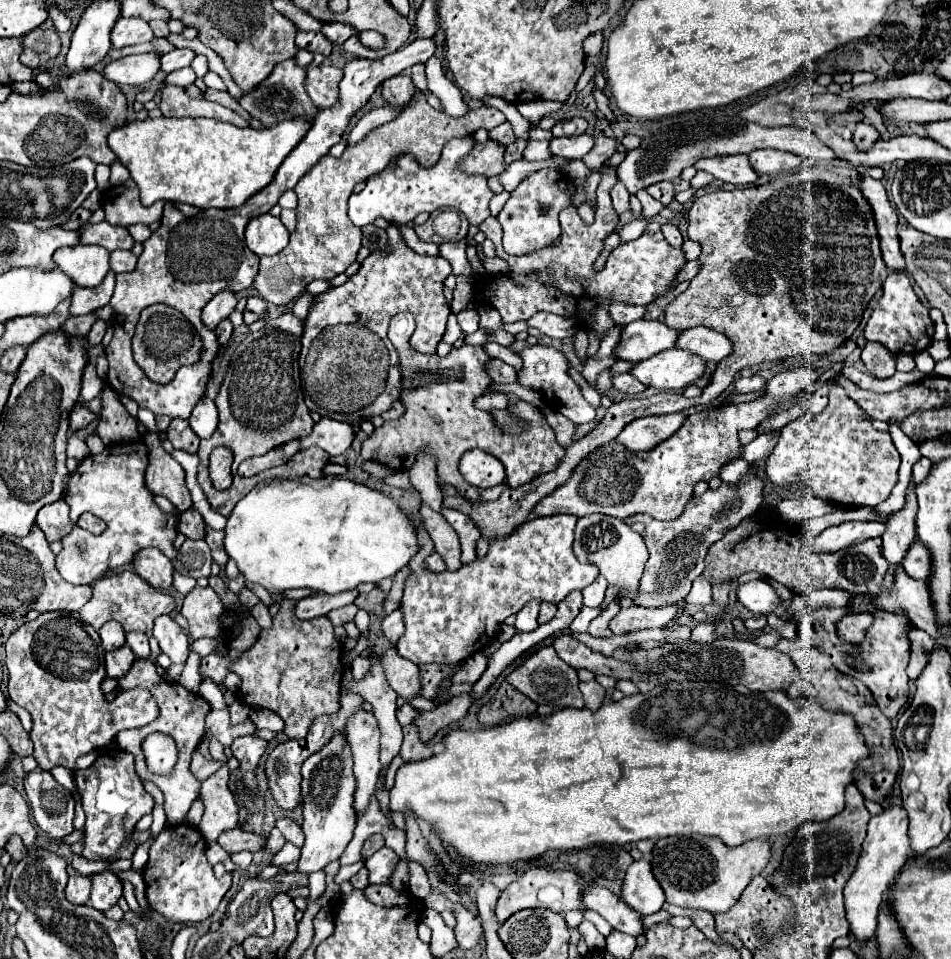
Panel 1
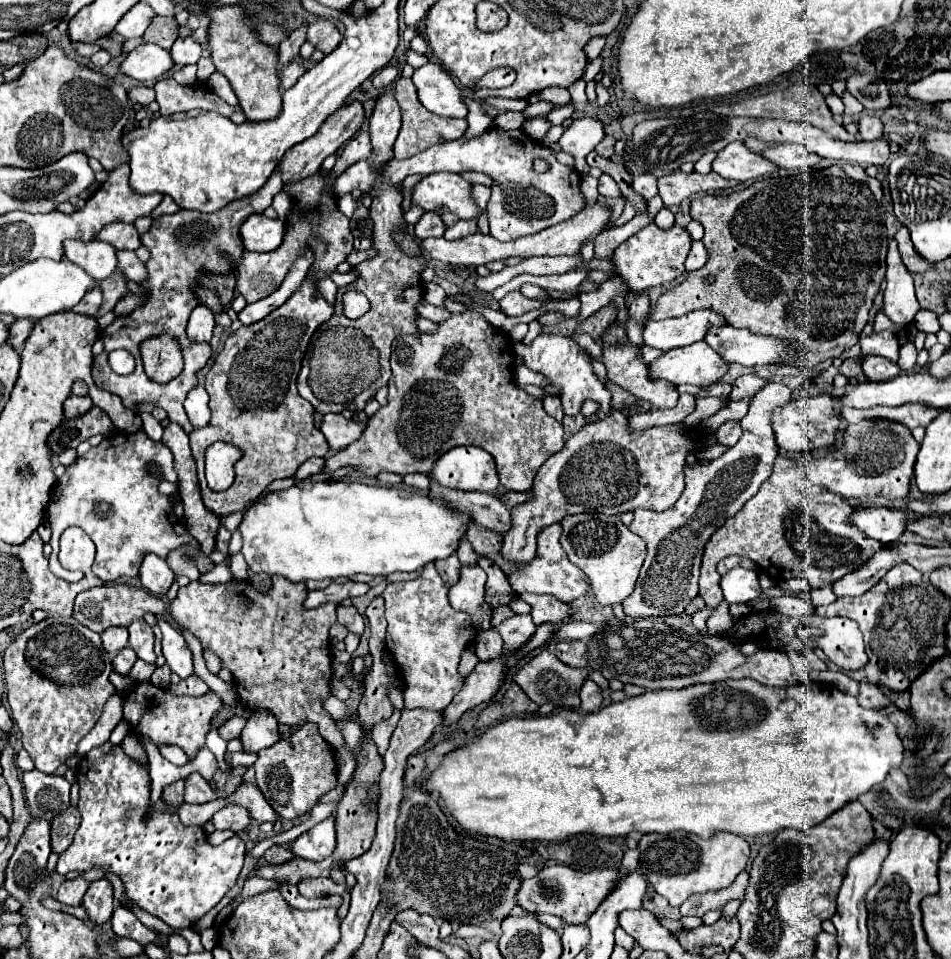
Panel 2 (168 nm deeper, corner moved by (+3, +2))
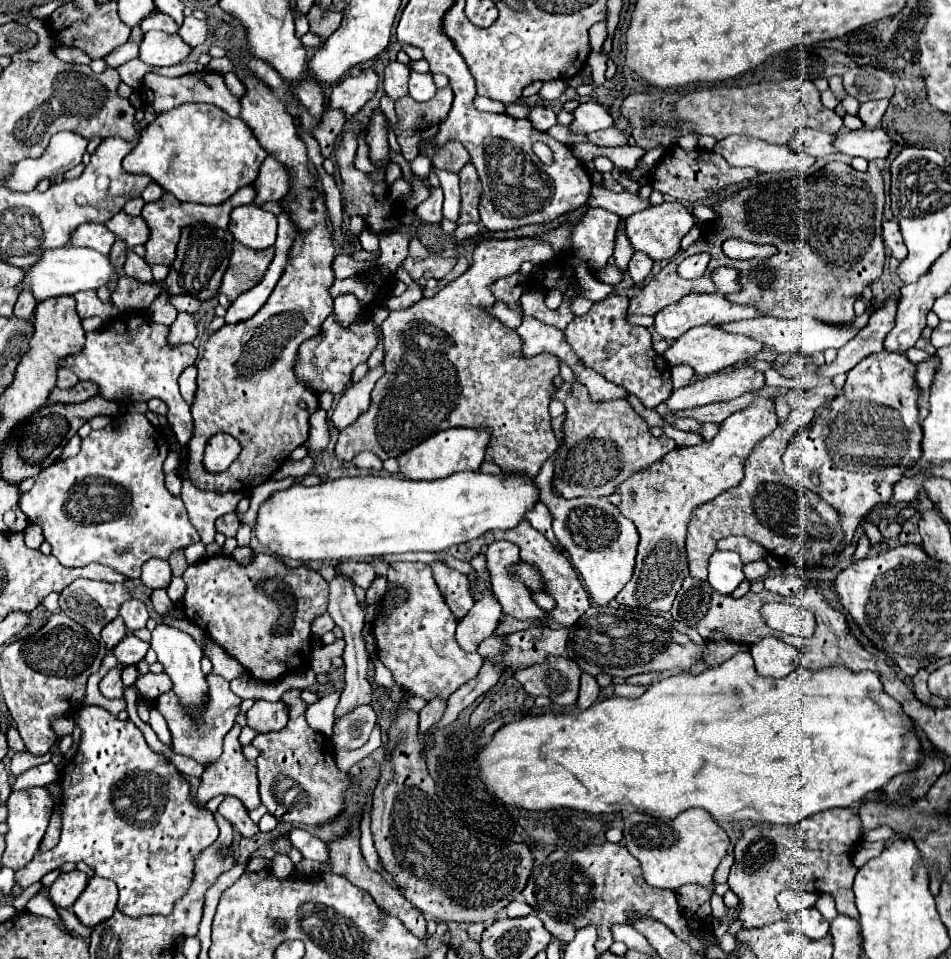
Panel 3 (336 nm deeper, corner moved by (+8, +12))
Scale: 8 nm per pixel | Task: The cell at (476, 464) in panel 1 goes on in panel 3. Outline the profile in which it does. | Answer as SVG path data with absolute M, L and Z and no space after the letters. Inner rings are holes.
M452 427L446 431L438 431L436 435L430 435L430 439L424 439L422 443L418 443L416 447L412 447L410 451L398 457L400 473L406 479L432 481L438 477L448 477L458 471L478 471L484 461L488 441L490 441L490 429L484 429L484 427L478 427L478 429Z

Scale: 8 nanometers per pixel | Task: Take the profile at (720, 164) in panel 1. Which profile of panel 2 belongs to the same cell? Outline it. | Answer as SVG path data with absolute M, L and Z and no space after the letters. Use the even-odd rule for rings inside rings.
M731 143L717 153L713 161L713 171L725 179L743 183L749 179L771 175L773 171L777 171L777 167L765 161L761 155L749 151L743 143Z

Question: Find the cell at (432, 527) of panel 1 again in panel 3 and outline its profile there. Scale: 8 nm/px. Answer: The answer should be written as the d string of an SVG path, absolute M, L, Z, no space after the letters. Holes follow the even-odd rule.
M432 563L430 567L434 573L434 581L436 581L440 593L444 595L452 615L460 621L474 607L474 599L470 597L468 577L462 575L460 571L446 567L444 563Z

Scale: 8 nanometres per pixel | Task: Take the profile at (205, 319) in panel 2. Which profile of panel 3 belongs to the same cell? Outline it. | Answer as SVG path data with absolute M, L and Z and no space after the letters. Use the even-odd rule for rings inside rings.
M178 313L176 321L170 325L168 345L178 347L192 343L196 339L196 319L190 313Z

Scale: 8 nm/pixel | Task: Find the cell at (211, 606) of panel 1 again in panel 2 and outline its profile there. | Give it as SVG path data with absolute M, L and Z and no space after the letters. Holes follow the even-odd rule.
M273 577L273 587L267 593L259 593L247 581L223 585L203 585L193 581L187 587L179 589L177 597L169 605L169 613L179 623L179 627L191 631L201 641L203 649L213 651L221 659L223 669L229 669L233 673L233 683L243 707L251 711L257 709L271 711L279 723L285 723L291 729L297 729L307 721L317 723L323 737L332 747L339 749L345 743L343 735L339 733L333 717L323 707L323 701L331 697L329 627L335 623L337 605L327 603L309 611L303 607L305 597L307 597L305 585L291 583L285 577Z

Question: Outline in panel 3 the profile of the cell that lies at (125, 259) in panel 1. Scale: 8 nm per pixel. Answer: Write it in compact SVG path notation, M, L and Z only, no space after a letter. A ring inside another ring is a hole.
M128 249L128 259L126 259L126 263L124 263L124 273L126 273L128 277L140 281L140 283L152 283L152 281L154 281L148 263L146 263L142 257L138 257L132 249Z

